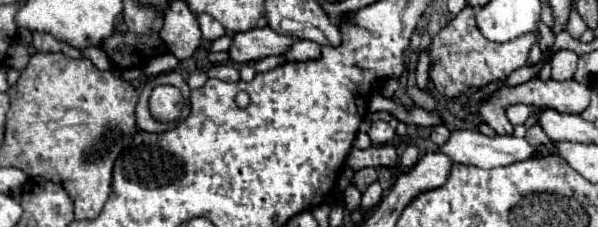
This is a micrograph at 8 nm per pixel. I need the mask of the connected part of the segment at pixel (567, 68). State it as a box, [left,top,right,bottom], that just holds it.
[551,51,577,81]

